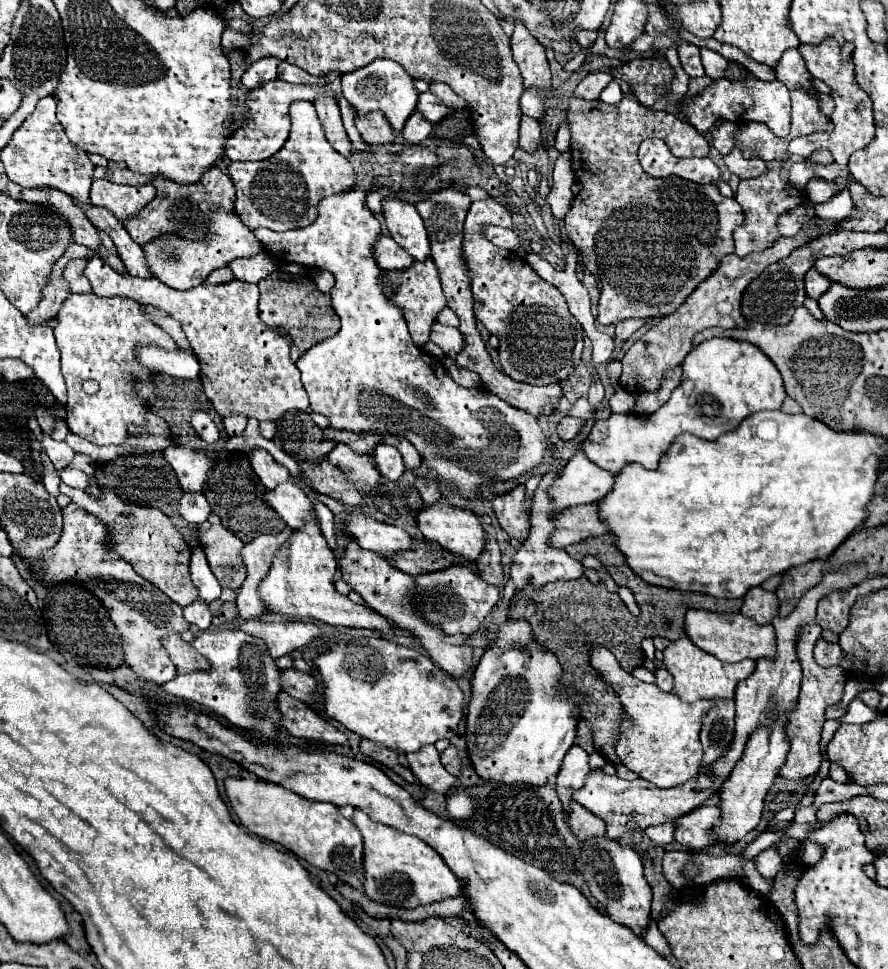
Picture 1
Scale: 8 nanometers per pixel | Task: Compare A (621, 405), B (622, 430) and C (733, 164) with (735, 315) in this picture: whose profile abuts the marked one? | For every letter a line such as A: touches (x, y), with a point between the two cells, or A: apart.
A: touches (628, 391)
B: touches (686, 355)
C: apart

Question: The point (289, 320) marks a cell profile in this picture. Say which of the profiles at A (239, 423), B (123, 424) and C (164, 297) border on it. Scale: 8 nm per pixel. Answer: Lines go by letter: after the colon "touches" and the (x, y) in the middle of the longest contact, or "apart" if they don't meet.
A: apart
B: apart
C: touches (272, 327)

